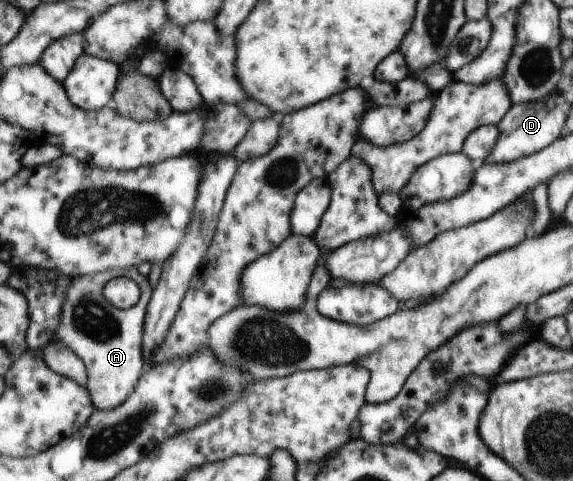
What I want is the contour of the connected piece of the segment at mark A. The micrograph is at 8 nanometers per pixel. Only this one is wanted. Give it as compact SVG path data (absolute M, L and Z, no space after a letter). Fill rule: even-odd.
M137 267L104 270L95 275L73 277L66 289L60 322L50 344L63 344L82 359L87 370L85 387L90 393L93 405L100 411L122 404L131 395L138 379L147 368L142 356L142 335L151 292L149 278L143 276ZM117 277L131 278L140 287L140 298L132 308L113 307L103 296L104 284Z

